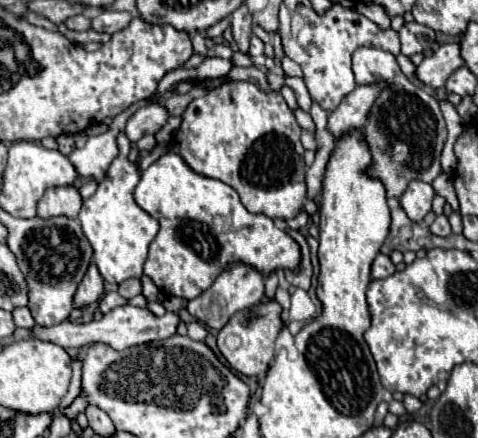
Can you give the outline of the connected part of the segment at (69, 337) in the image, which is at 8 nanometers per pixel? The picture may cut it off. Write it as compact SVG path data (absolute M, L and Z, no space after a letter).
M119 306L111 312L107 312L101 320L93 320L89 324L73 324L73 322L65 322L59 324L57 328L33 328L35 336L41 340L49 340L53 344L59 344L63 348L69 346L85 346L85 344L95 344L95 342L103 342L115 350L125 350L131 346L139 346L139 344L147 344L153 340L165 340L171 338L173 334L177 334L177 326L179 326L181 318L177 312L167 312L165 316L155 316L145 308L135 308L135 306Z

